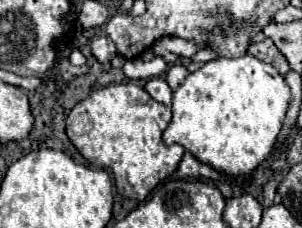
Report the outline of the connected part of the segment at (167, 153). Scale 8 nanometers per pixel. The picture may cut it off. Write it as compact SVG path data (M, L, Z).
M132 82L108 84L72 108L66 118L66 134L90 164L114 174L122 196L142 202L160 182L176 172L184 156L184 146L166 146L162 142L162 132L170 120L172 110L152 100L142 86Z

